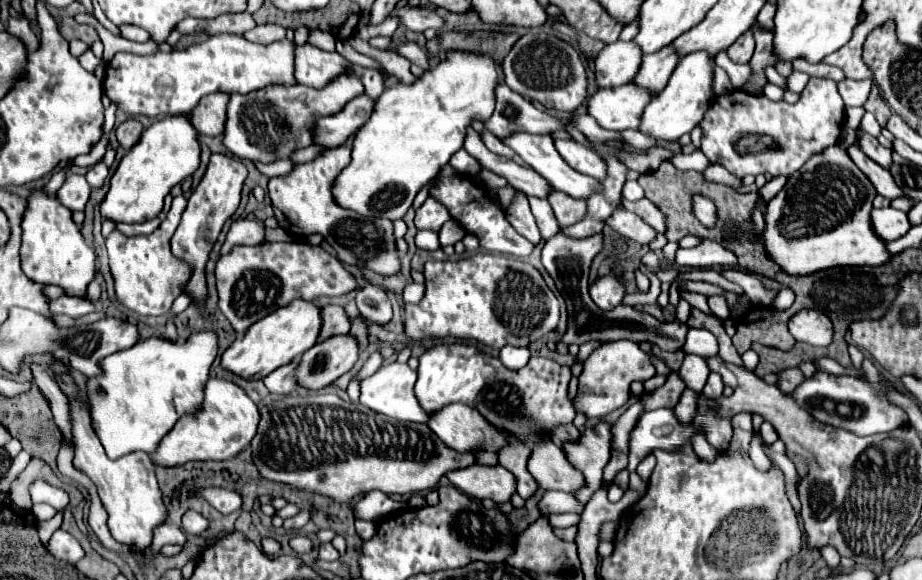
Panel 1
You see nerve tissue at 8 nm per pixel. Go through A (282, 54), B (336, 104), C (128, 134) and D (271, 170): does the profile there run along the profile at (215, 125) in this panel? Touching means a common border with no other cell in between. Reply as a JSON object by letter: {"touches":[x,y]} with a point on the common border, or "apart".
{"A":{"touches":[210,94]},"B":{"touches":[226,114]},"C":"apart","D":"apart"}

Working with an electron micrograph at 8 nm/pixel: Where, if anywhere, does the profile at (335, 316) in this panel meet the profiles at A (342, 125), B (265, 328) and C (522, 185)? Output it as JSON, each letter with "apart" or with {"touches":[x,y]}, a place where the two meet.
{"A":"apart","B":{"touches":[322,324]},"C":"apart"}

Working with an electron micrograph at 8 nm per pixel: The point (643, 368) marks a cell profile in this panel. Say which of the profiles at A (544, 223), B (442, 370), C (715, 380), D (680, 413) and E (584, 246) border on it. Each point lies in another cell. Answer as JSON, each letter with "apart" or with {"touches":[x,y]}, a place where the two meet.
{"A":"apart","B":{"touches":[572,406]},"C":"apart","D":"apart","E":{"touches":[623,339]}}

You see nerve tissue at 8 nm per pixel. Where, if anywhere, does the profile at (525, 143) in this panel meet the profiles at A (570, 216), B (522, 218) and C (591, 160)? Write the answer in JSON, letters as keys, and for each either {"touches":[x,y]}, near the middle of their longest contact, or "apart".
{"A":{"touches":[568,195]},"B":"apart","C":{"touches":[570,164]}}

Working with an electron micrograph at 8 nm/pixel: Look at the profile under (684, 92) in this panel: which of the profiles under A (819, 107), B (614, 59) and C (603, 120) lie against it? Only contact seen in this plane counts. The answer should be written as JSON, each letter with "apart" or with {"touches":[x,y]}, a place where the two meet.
{"A":{"touches":[707,110]},"B":"apart","C":{"touches":[643,111]}}

